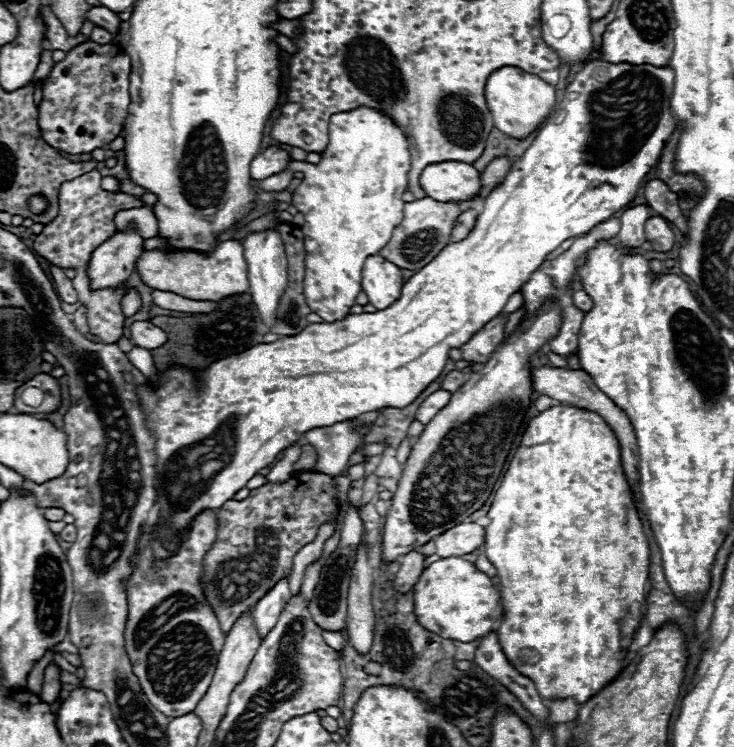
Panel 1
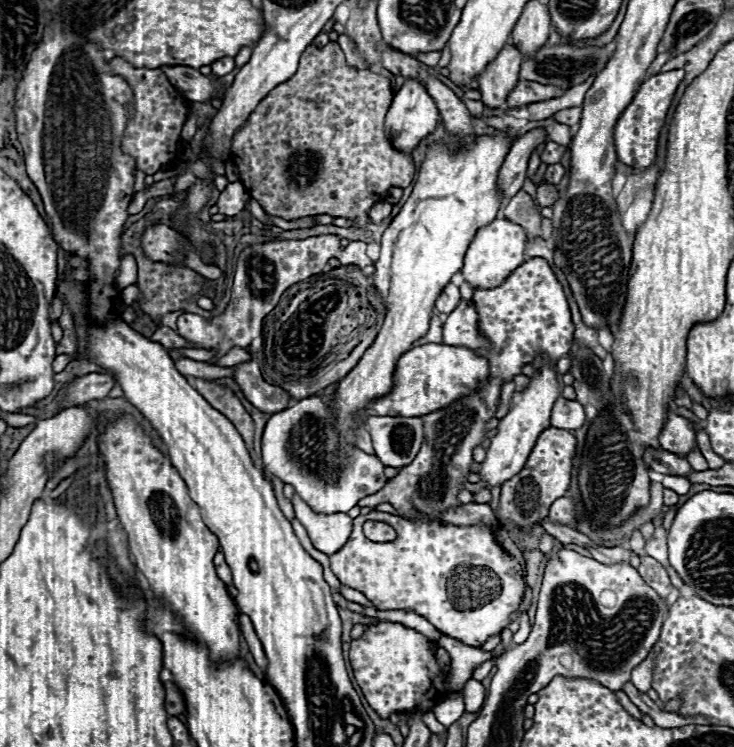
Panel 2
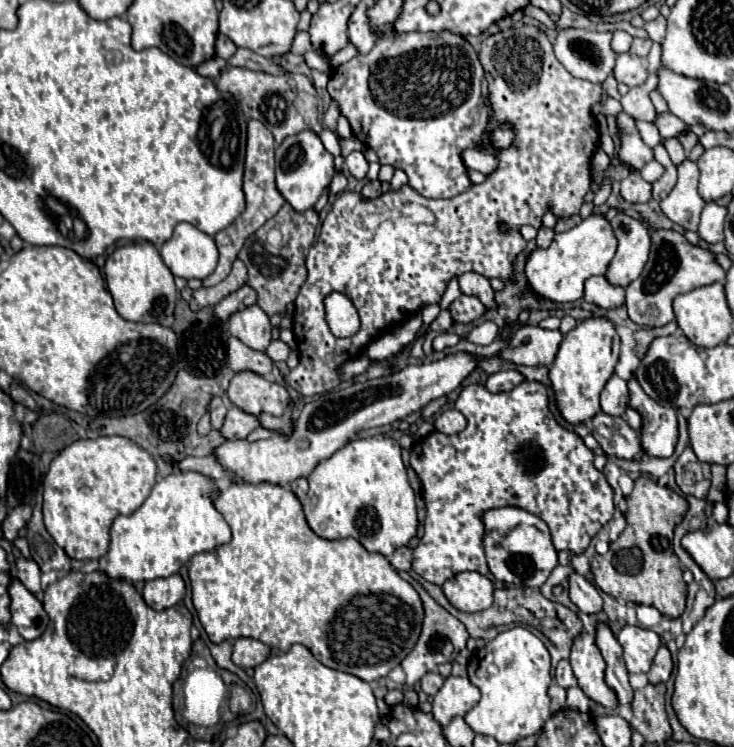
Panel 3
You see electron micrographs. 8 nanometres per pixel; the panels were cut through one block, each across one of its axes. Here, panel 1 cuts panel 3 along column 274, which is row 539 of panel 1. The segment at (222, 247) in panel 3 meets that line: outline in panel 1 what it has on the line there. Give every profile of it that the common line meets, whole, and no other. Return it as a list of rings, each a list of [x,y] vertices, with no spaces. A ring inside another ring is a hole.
[[[206,510],[196,516],[192,530],[184,536],[176,556],[152,564],[150,540],[142,542],[136,570],[128,580],[128,620],[124,630],[126,654],[138,676],[146,698],[168,718],[194,712],[206,694],[218,654],[224,646],[224,632],[200,588],[202,558],[216,538],[216,516]]]

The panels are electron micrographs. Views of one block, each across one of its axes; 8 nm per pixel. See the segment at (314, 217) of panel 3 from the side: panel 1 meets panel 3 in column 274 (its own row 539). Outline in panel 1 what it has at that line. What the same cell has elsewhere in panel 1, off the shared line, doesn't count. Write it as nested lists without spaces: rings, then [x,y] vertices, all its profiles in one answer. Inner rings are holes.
[[[296,472],[284,484],[264,484],[250,492],[250,496],[242,502],[228,500],[216,512],[216,540],[208,554],[204,556],[204,576],[202,576],[202,590],[208,604],[214,610],[214,616],[224,634],[234,626],[234,622],[248,612],[280,578],[290,576],[292,560],[300,552],[302,546],[310,544],[318,528],[332,516],[336,508],[336,484],[334,478],[318,472]]]

